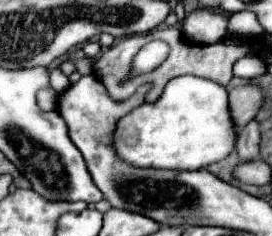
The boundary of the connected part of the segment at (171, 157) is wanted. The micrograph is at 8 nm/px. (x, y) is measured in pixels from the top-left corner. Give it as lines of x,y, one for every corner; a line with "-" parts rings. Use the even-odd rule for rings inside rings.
180,75
166,85
160,101
144,103
118,121
114,145
130,165
192,171
226,159
236,137
226,87
196,75

